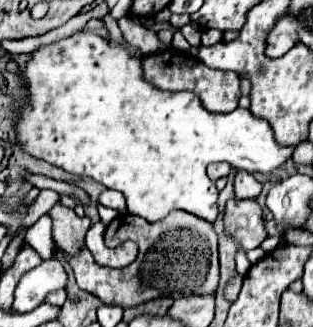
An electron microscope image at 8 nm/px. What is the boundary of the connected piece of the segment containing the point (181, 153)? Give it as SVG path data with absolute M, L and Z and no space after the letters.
M74 33L62 41L56 41L48 47L40 47L32 53L30 61L20 69L20 79L30 95L30 101L32 105L26 107L22 111L22 117L20 117L20 123L18 123L18 141L22 145L22 149L26 149L30 155L38 157L38 159L44 159L56 167L62 167L64 171L68 173L74 173L74 175L88 175L92 177L94 181L106 185L108 189L116 189L116 191L122 191L126 201L128 201L128 213L132 215L138 215L138 217L144 217L148 221L160 221L164 219L170 211L174 209L184 209L188 213L194 213L196 217L202 217L206 221L214 221L216 215L218 215L217 199L218 193L215 183L210 180L206 174L206 167L210 163L216 163L216 161L228 161L230 165L234 167L242 167L246 171L252 171L252 173L272 173L274 169L278 169L282 163L286 163L292 153L294 153L294 145L280 145L274 137L274 129L270 127L270 123L262 117L256 117L254 113L250 113L250 109L234 109L232 113L224 113L224 115L218 115L218 113L208 113L202 105L200 105L200 99L194 95L194 93L188 93L188 91L160 91L156 89L154 85L146 83L144 77L142 77L142 63L140 63L140 57L134 57L126 51L124 45L110 45L106 43L104 37L96 35L96 33Z

